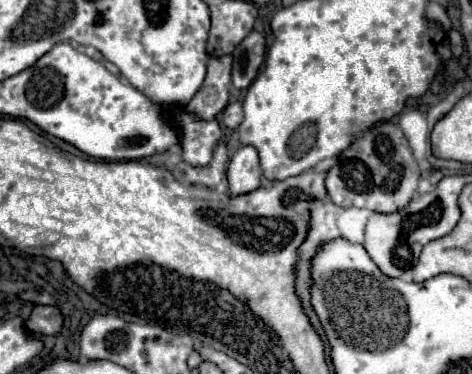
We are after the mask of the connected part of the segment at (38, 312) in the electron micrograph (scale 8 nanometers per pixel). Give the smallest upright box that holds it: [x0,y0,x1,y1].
[30,305,62,335]

